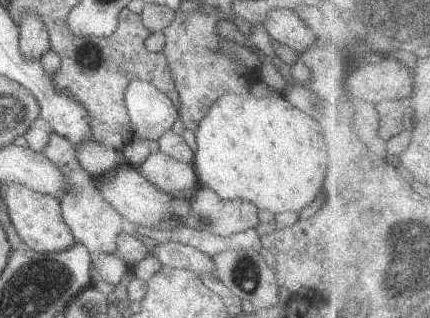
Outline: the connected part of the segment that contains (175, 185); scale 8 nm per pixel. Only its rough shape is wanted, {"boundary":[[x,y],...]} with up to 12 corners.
{"boundary":[[162,151],[138,169],[160,191],[177,198],[200,189],[194,165]]}

